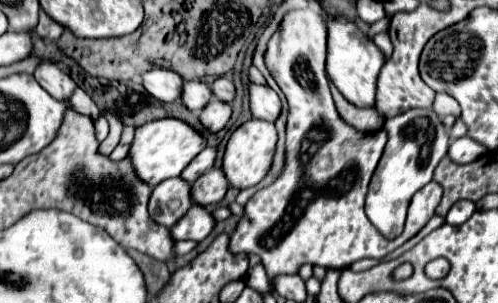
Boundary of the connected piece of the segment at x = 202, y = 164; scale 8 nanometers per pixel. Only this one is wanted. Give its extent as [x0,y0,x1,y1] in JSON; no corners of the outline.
[181,147,217,183]

